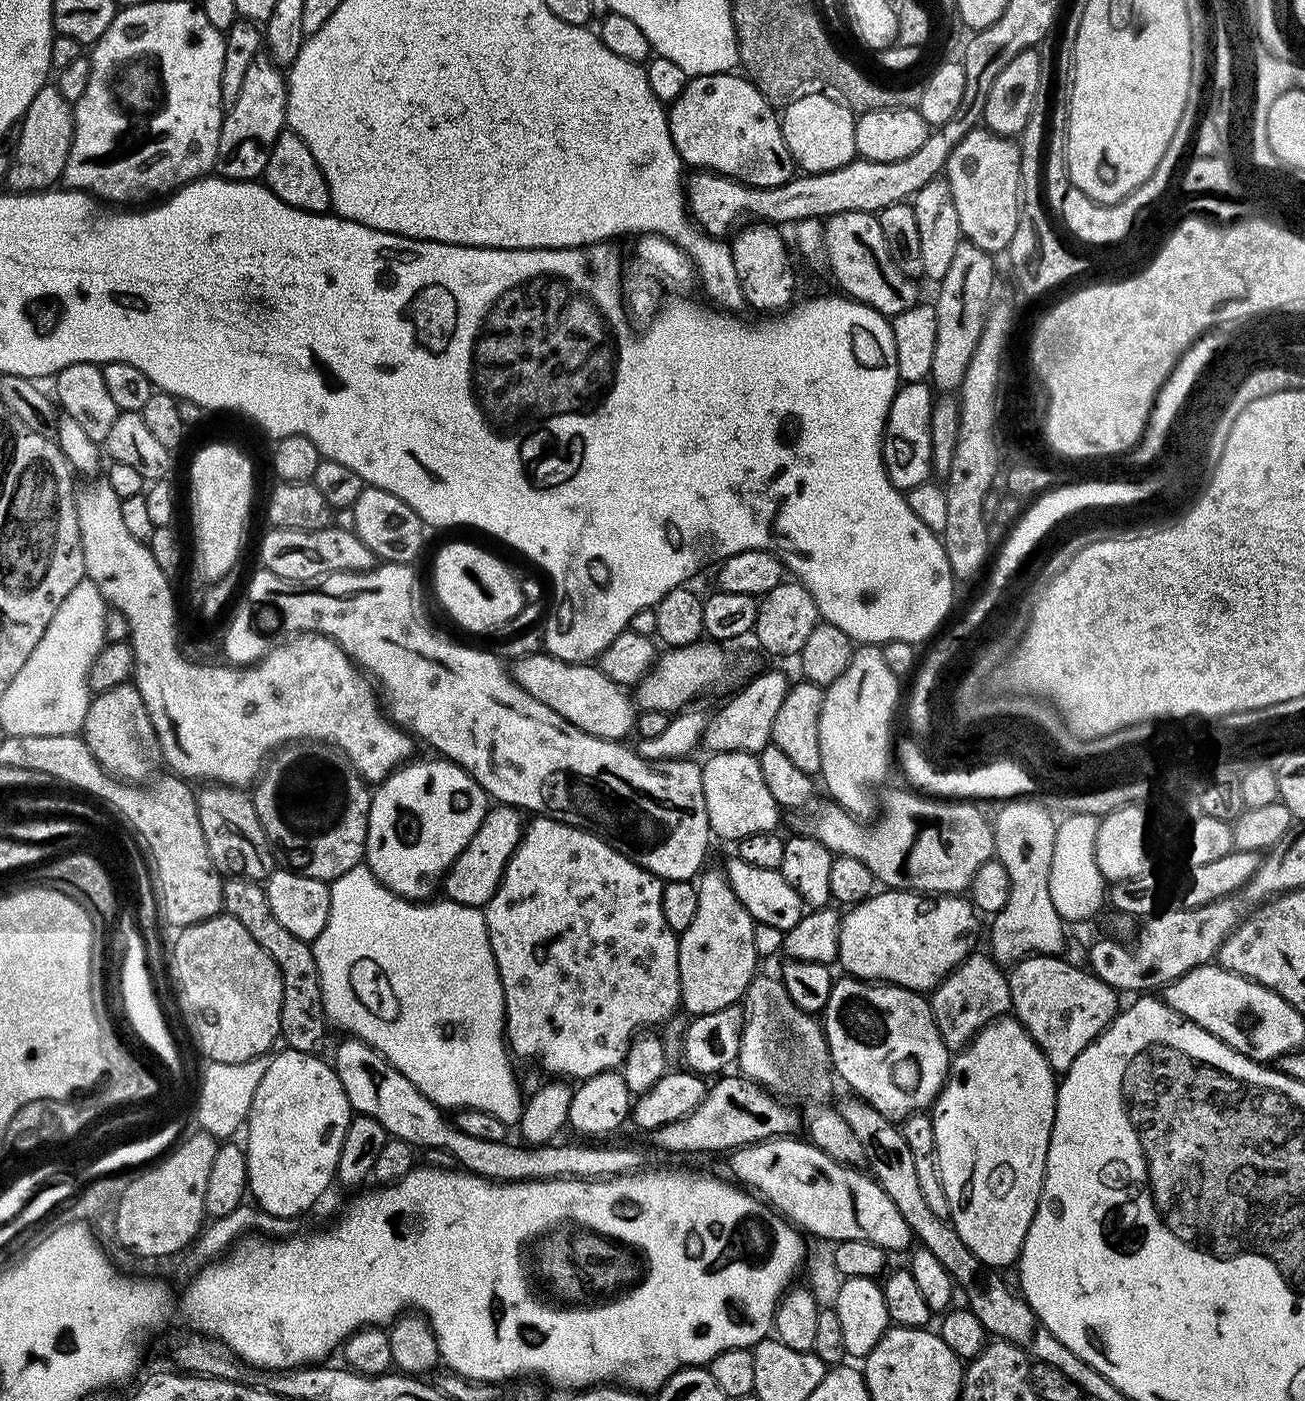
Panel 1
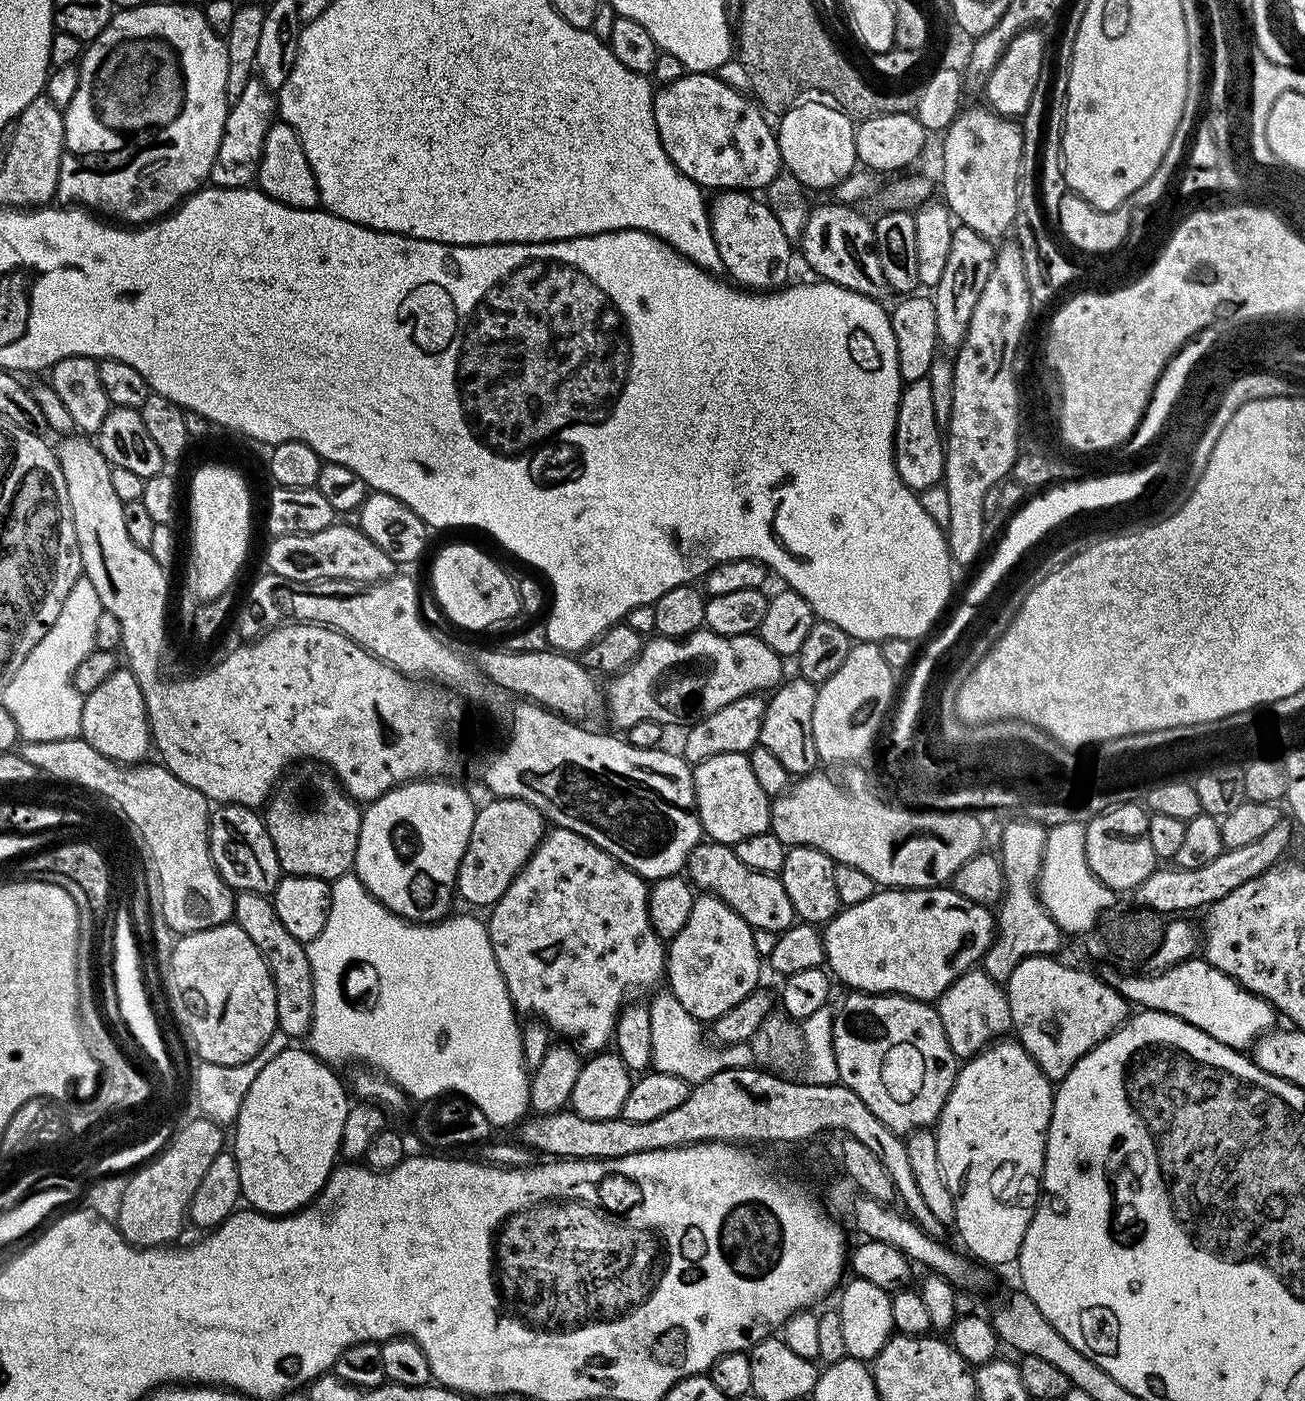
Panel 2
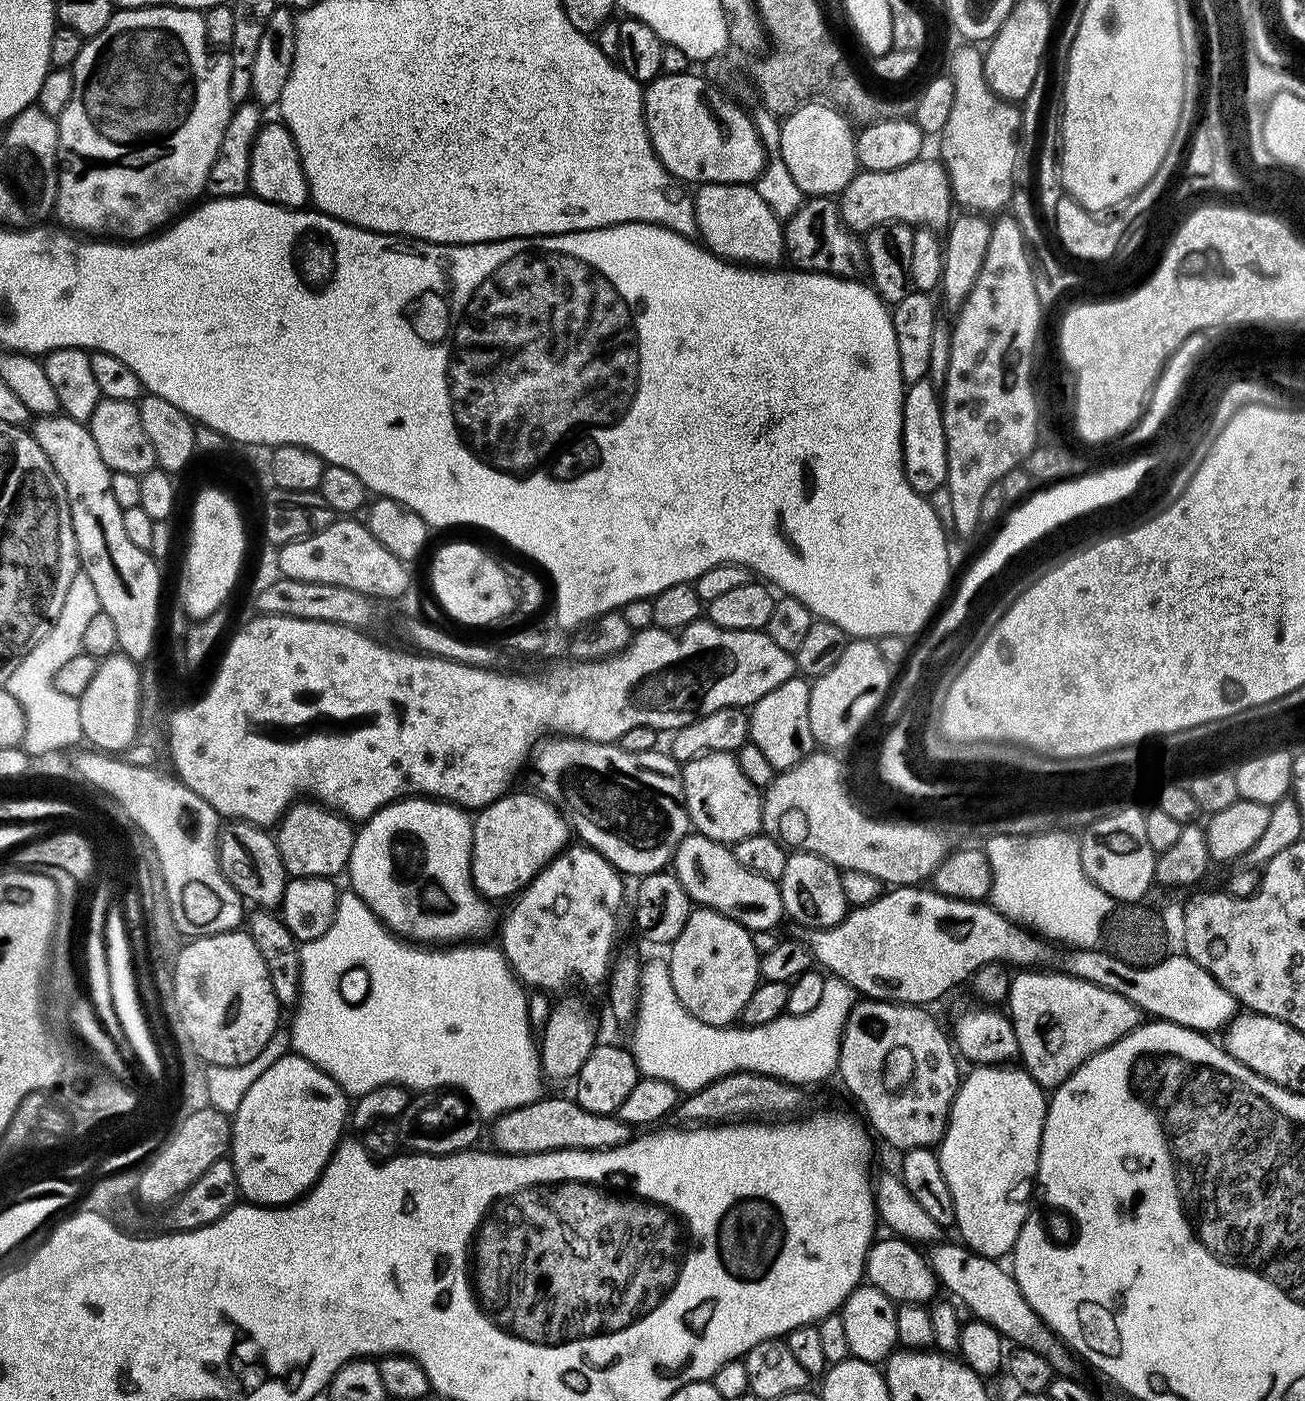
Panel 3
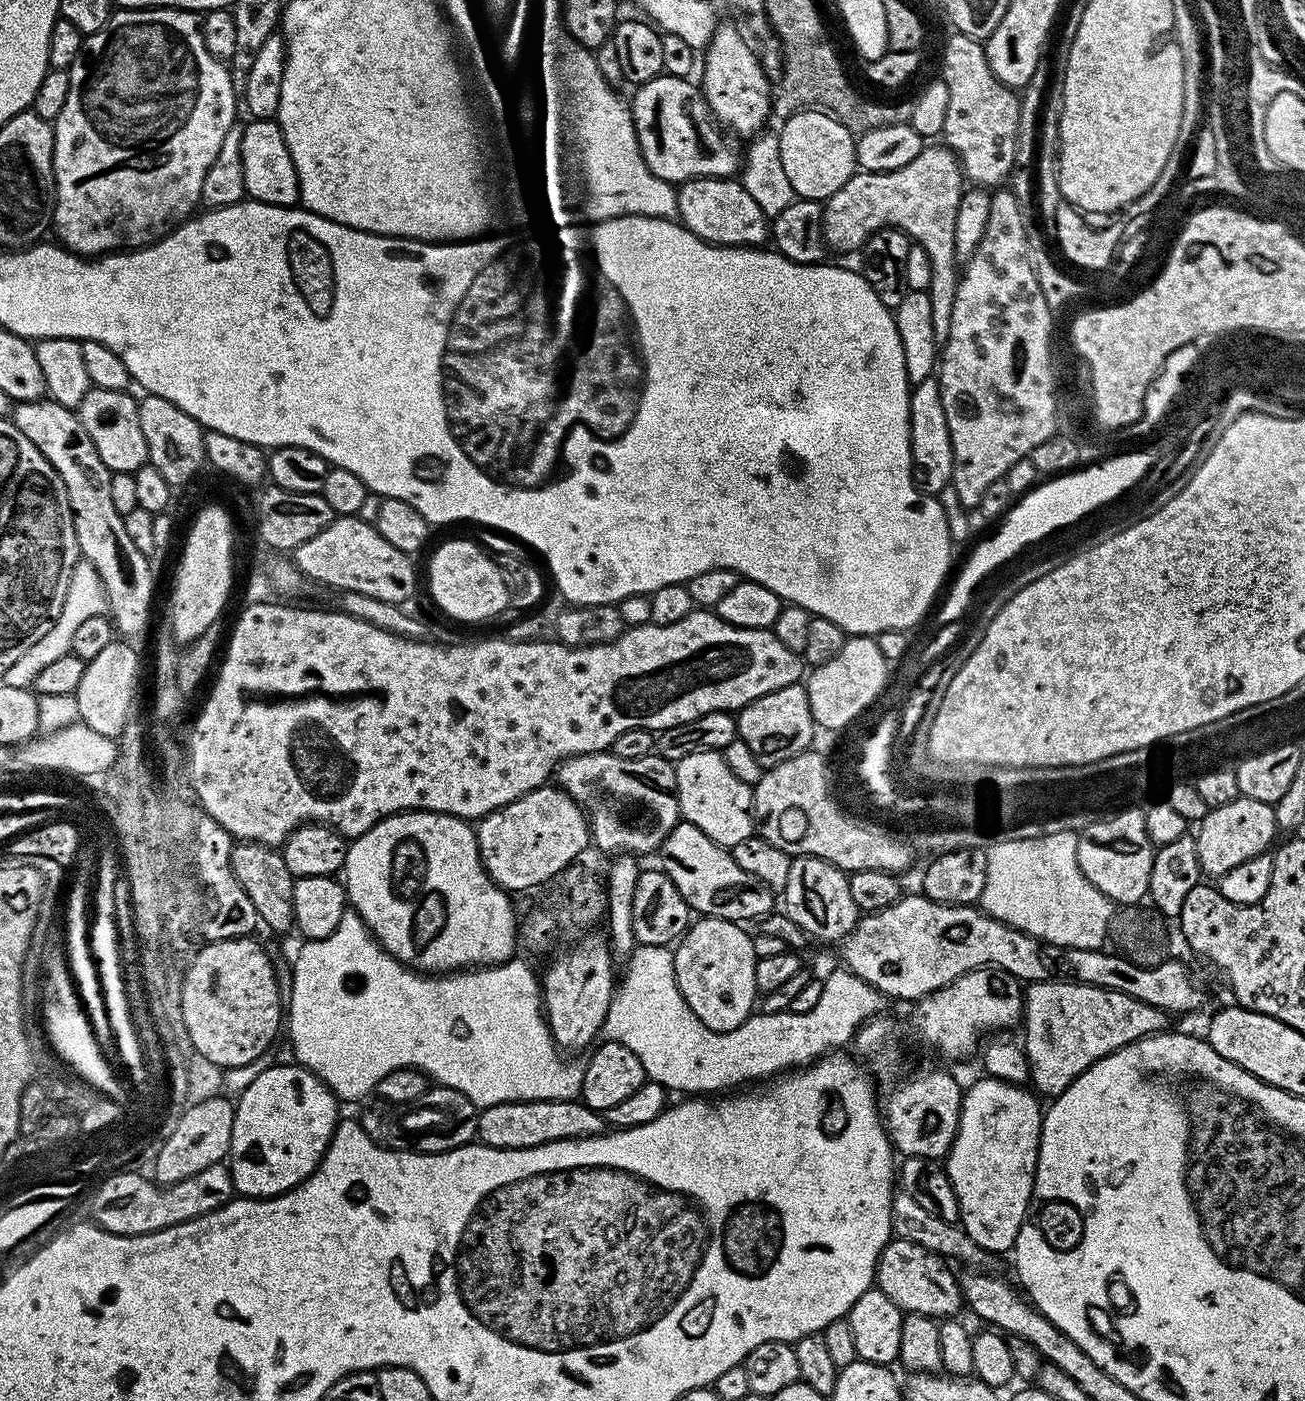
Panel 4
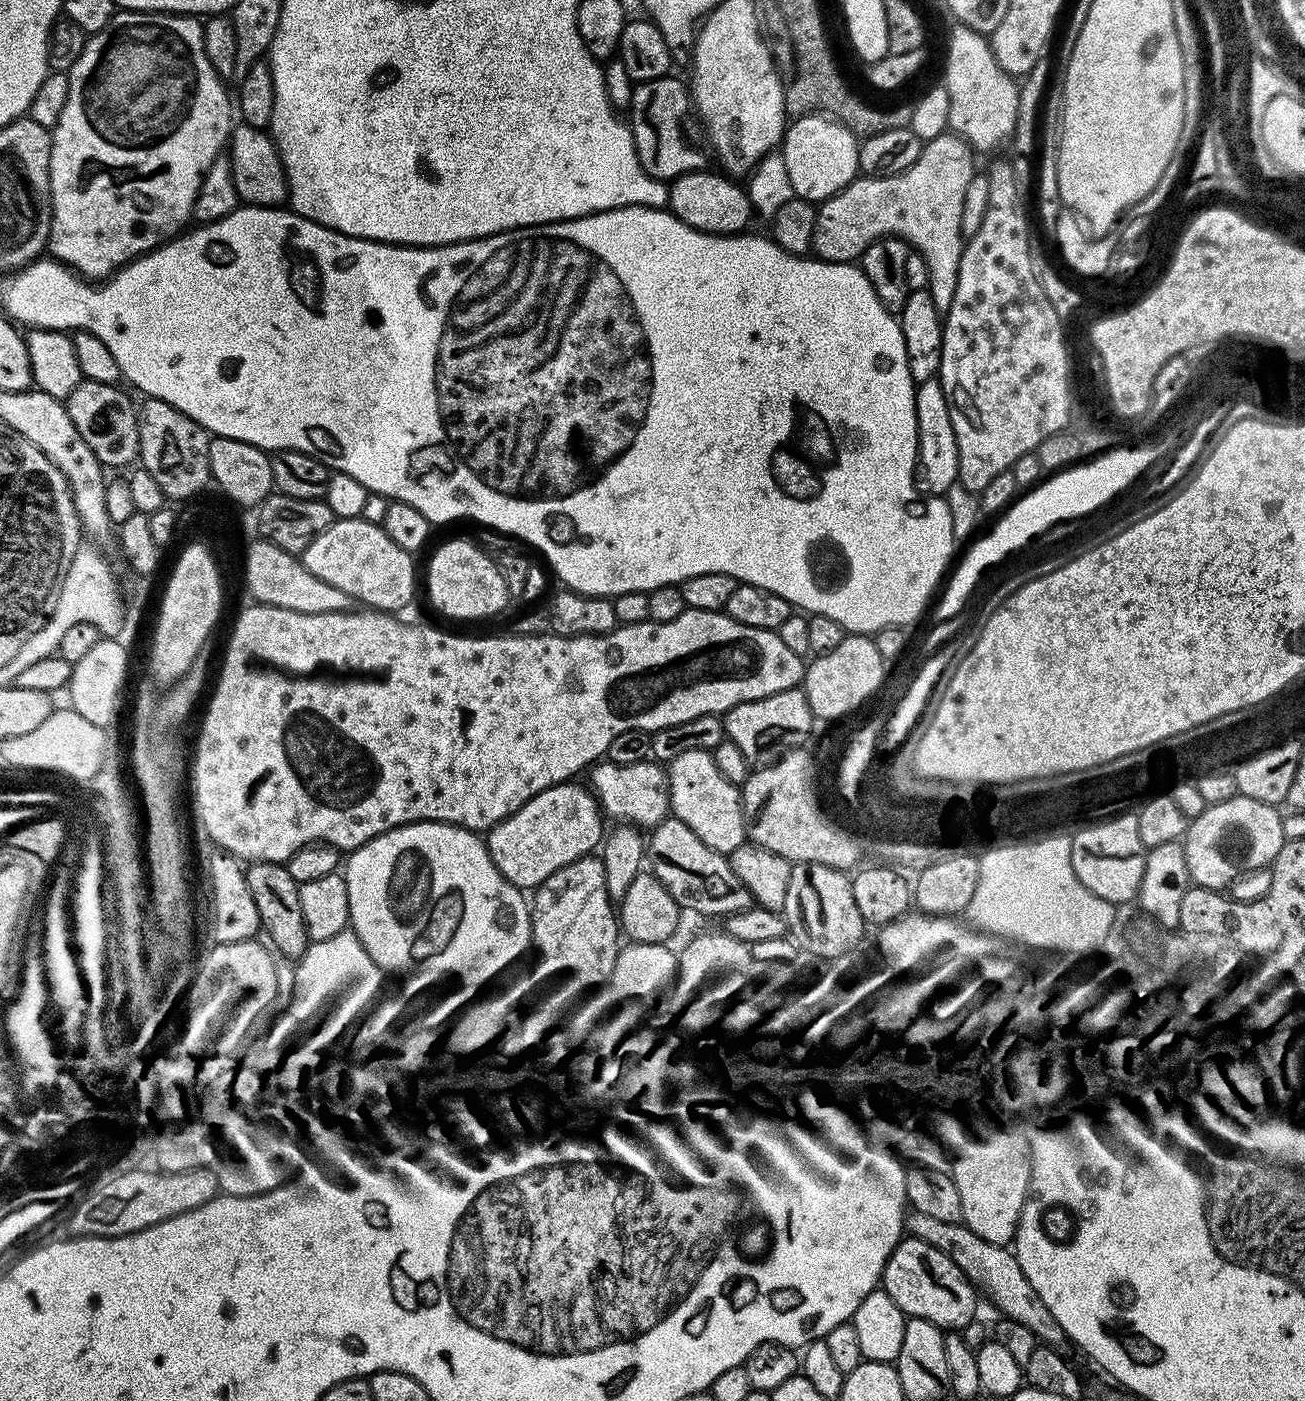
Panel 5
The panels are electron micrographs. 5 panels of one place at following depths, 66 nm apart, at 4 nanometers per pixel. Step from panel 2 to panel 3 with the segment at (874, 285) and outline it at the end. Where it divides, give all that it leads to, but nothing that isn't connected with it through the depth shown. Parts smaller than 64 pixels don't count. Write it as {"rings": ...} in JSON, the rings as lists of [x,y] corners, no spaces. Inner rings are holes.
{"rings":[[[826,196],[809,197],[801,207],[784,224],[784,246],[787,259],[792,260],[801,271],[827,272],[829,276],[856,278],[865,271],[864,242],[857,233],[853,232],[844,219],[840,217],[840,209],[835,199]]]}

